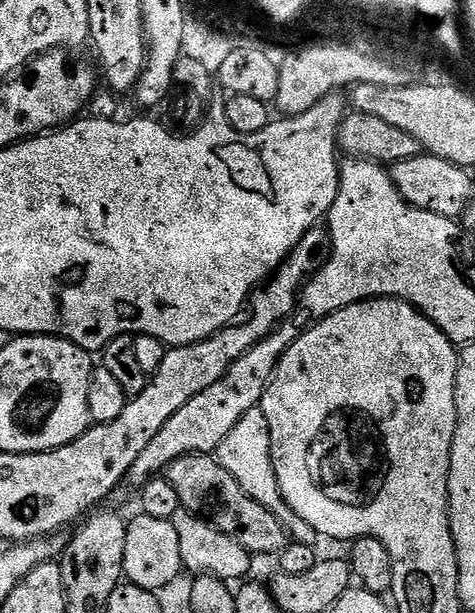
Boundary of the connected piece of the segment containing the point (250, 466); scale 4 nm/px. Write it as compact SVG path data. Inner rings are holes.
M262 408L246 413L241 419L241 423L237 423L233 427L233 431L229 431L229 435L225 435L225 439L221 439L217 459L221 463L221 467L225 467L225 471L229 471L229 475L233 475L233 479L237 479L237 483L241 483L241 491L245 491L245 495L249 495L249 499L257 499L257 503L261 503L261 507L265 507L265 511L273 511L273 515L277 515L279 522L287 528L288 534L295 541L305 543L305 547L313 547L316 561L340 560L341 553L338 553L338 549L341 549L341 542L329 535L321 535L321 531L309 527L309 523L305 523L305 519L301 519L301 515L297 515L297 511L293 511L293 507L289 507L285 495L281 495L281 487L277 483L277 475L273 467L269 419L265 419Z

